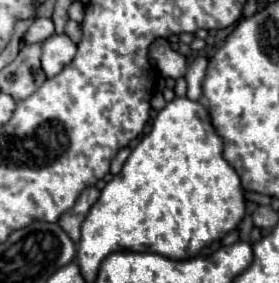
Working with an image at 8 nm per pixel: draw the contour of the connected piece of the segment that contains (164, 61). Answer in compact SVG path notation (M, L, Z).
M166 39L154 41L154 45L150 47L150 57L164 77L180 79L186 75L188 59L184 55L180 55L178 51L172 51L172 47L168 45Z

